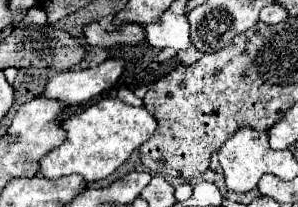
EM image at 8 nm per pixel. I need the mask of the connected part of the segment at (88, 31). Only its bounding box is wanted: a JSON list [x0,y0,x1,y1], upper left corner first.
[84,22,144,48]

